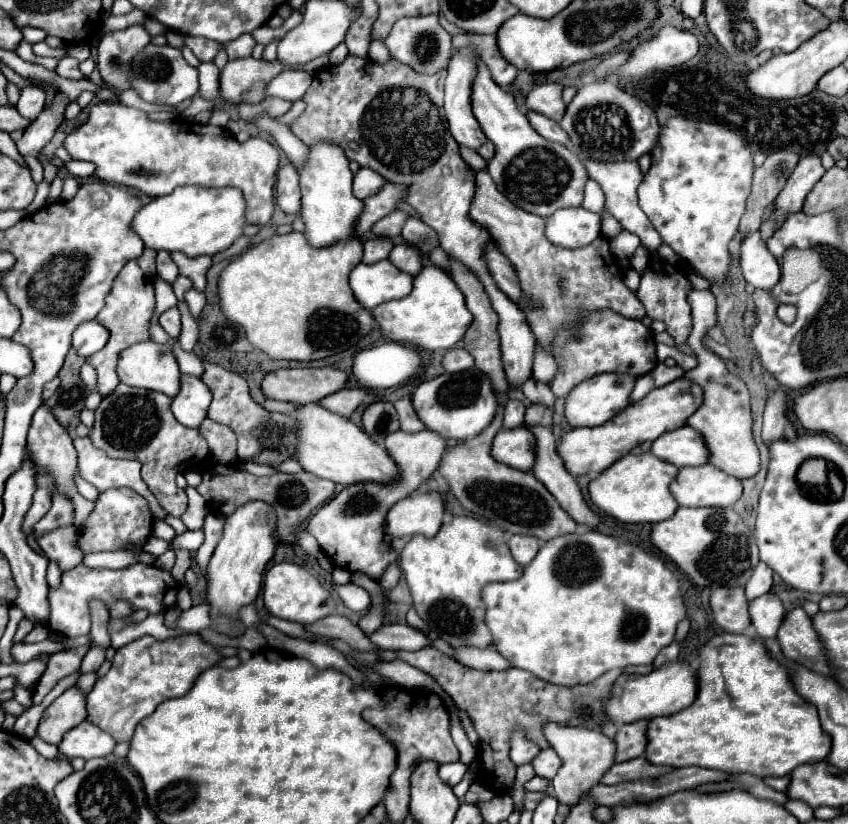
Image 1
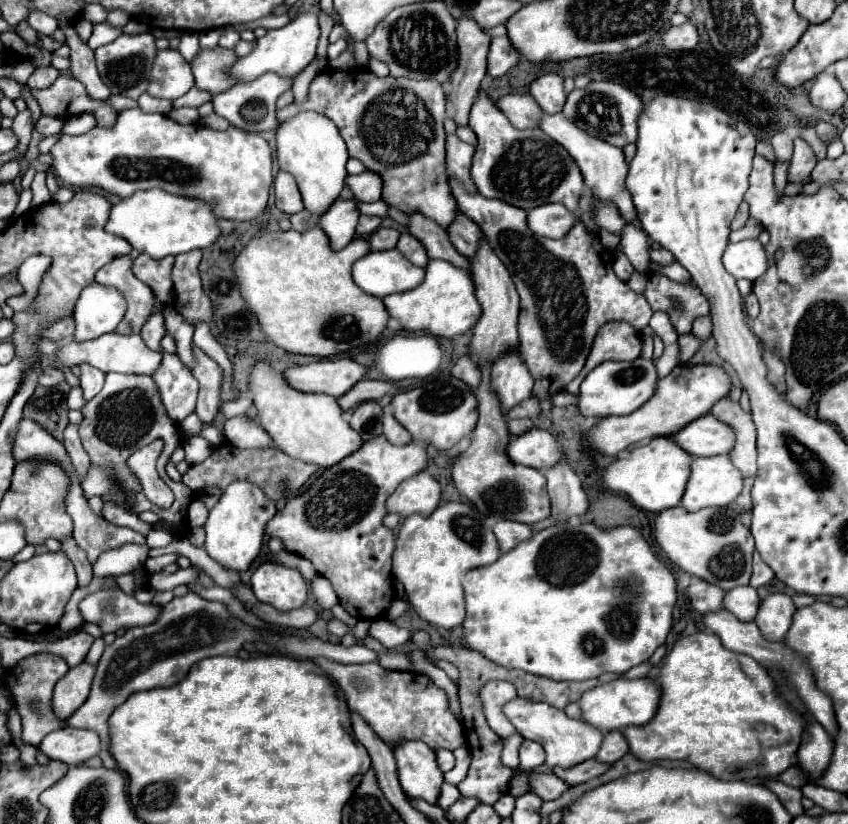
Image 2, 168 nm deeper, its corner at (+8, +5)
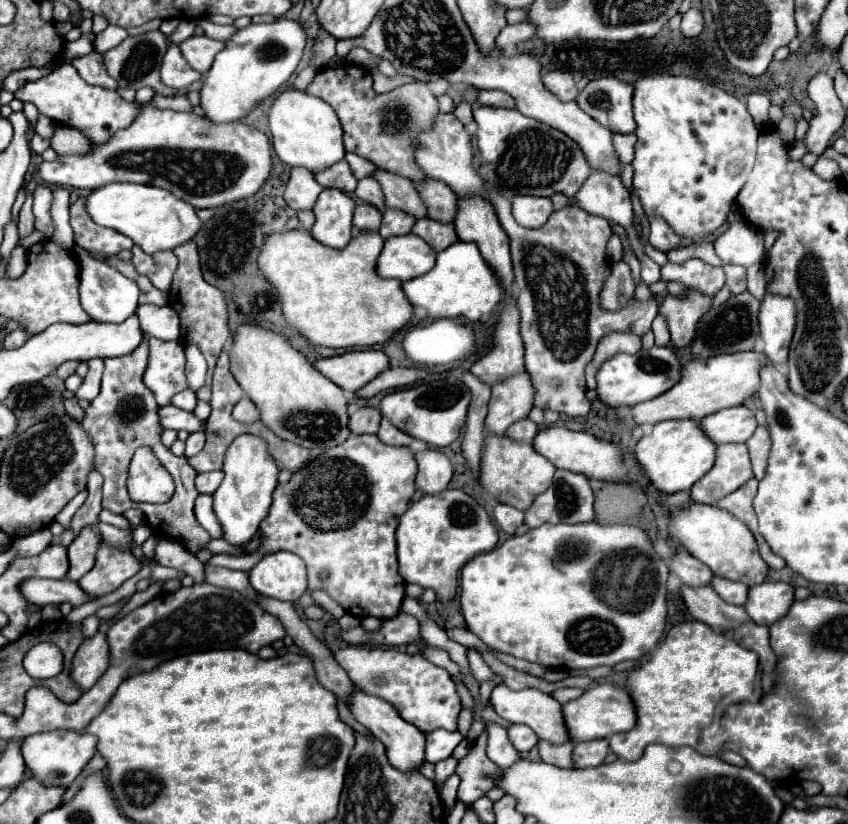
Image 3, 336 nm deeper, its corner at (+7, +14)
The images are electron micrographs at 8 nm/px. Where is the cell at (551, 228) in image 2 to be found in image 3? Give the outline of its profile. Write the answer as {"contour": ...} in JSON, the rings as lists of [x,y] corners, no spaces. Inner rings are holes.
{"contour":[[[514,196],[512,198],[512,214],[516,222],[526,228],[544,226],[552,212],[554,212],[554,206],[550,198],[536,198],[536,196]]]}

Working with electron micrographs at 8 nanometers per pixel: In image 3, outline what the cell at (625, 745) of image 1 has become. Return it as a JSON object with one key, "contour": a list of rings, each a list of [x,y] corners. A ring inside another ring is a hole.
{"contour":[[[606,738],[600,740],[586,740],[578,742],[574,746],[574,764],[576,768],[588,768],[588,766],[598,766],[604,762],[610,746]]]}

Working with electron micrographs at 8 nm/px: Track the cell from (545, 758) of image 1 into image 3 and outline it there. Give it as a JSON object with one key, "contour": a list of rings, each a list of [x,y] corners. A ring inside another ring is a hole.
{"contour":[[[512,724],[512,726],[508,728],[508,738],[510,738],[510,742],[514,744],[514,748],[520,750],[520,752],[528,752],[528,750],[532,750],[532,748],[538,744],[536,734],[534,734],[528,726]]]}

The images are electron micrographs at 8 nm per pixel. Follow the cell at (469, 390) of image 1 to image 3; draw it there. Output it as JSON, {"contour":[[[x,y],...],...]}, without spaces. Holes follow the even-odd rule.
{"contour":[[[444,376],[444,378],[422,380],[410,388],[390,392],[382,400],[380,410],[382,416],[386,416],[402,432],[420,438],[434,448],[444,448],[460,436],[462,426],[466,422],[468,404],[470,404],[470,390],[464,386],[464,382],[454,376]]]}

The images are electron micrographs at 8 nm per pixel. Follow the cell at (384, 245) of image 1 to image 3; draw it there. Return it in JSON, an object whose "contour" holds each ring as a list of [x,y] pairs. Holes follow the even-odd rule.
{"contour":[[[386,210],[382,214],[382,224],[380,224],[378,232],[384,240],[398,236],[398,234],[410,234],[410,228],[414,222],[416,222],[416,218],[402,210]]]}

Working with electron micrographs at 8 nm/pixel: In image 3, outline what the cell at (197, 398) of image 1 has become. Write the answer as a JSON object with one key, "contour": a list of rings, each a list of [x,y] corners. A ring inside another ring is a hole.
{"contour":[[[150,336],[150,364],[144,384],[154,392],[160,406],[168,406],[172,396],[186,390],[186,358],[182,342],[166,342]]]}

